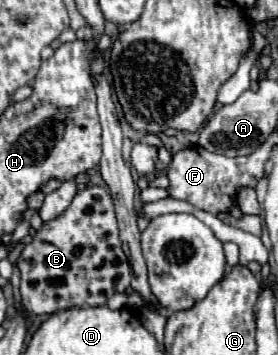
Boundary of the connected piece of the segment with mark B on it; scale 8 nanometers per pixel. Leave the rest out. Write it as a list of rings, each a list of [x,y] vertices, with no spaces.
[[[89,185],[85,191],[77,193],[69,209],[61,217],[49,223],[43,223],[43,227],[35,233],[33,241],[23,249],[19,257],[19,271],[21,271],[23,307],[35,315],[51,315],[71,307],[105,305],[115,291],[125,291],[131,281],[131,269],[129,269],[127,257],[121,251],[111,195],[97,185]]]

